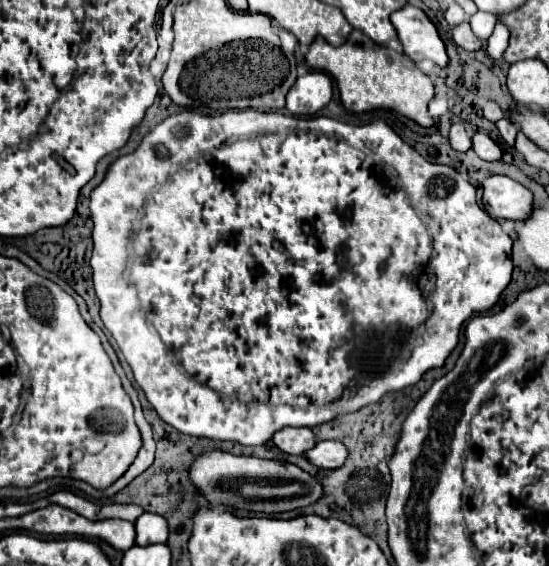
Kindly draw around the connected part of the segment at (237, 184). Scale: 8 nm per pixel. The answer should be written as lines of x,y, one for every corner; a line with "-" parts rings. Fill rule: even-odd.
186,108
183,113
161,121
133,153
119,157
109,167
103,183
91,193
91,219
95,223
91,267
95,293
101,301
101,319
131,365
137,385
145,391
159,417
177,431
195,437
237,441
241,445
263,445
281,427
315,427
331,421
337,413
357,411
361,405
375,403
387,391
415,385
427,369
445,363
459,343
461,325
473,313
487,311
497,303
513,271
511,237
477,205
475,187
453,167
423,159
385,121
353,127
331,117
297,119
283,113
259,113
255,109
203,114
-
151,191
155,205
145,199
-
419,269
433,271
433,289
427,287
429,283
423,285
423,281
417,281
-
397,321
425,321
425,325
421,325
421,333
401,337
405,331
397,331
401,329

